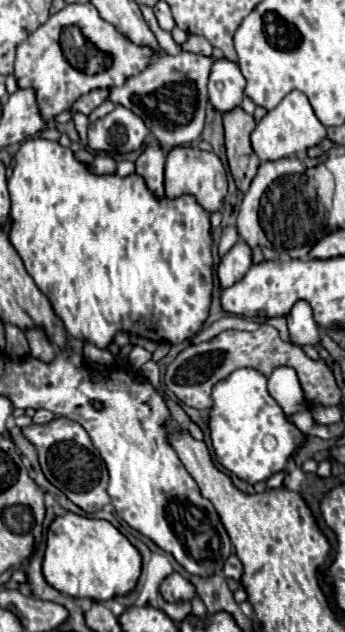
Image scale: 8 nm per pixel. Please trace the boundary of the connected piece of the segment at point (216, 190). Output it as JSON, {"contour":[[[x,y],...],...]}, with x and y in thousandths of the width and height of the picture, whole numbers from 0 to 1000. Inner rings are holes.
{"contour":[[[568,231],[562,234],[499,234],[493,244],[481,247],[475,297],[481,297],[481,313],[504,316],[516,310],[551,307],[603,339],[620,339],[643,329],[643,316],[661,304],[655,301],[655,269],[620,241],[586,241]]]}

